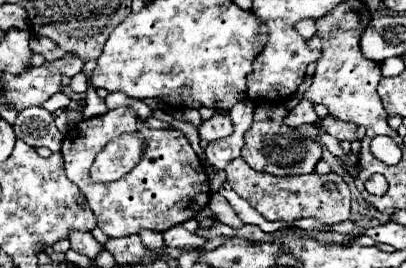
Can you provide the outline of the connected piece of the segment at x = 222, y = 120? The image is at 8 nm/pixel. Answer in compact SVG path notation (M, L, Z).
M216 111L212 119L200 125L200 139L216 141L216 139L232 135L232 131L234 131L234 125L230 121L230 115L226 111Z

